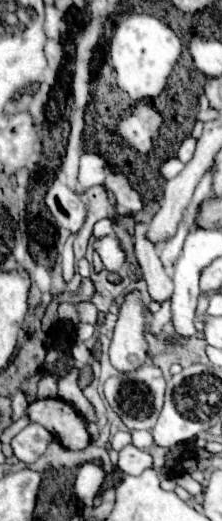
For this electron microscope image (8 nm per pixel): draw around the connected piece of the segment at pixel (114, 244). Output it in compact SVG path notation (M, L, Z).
M103 238L103 240L93 240L93 248L101 254L103 266L109 270L109 280L119 282L119 270L125 262L125 252L121 250L119 242L115 238Z

